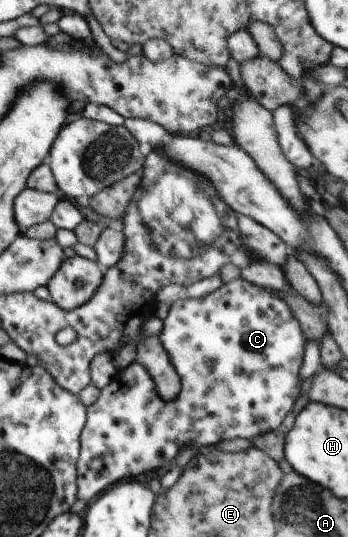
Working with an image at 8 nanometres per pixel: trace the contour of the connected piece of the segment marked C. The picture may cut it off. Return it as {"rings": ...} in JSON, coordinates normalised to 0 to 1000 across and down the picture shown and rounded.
{"rings":[[[687,518],[589,553],[500,561],[454,629],[514,698],[520,732],[503,743],[468,747],[422,687],[385,672],[345,687],[330,706],[293,726],[284,743],[247,758],[221,858],[221,929],[250,940],[342,898],[454,881],[471,860],[506,855],[514,840],[534,832],[589,840],[615,836],[635,818],[661,821],[698,814],[718,819],[802,801],[802,791],[865,737],[859,687],[885,633],[830,568],[790,540]]]}

